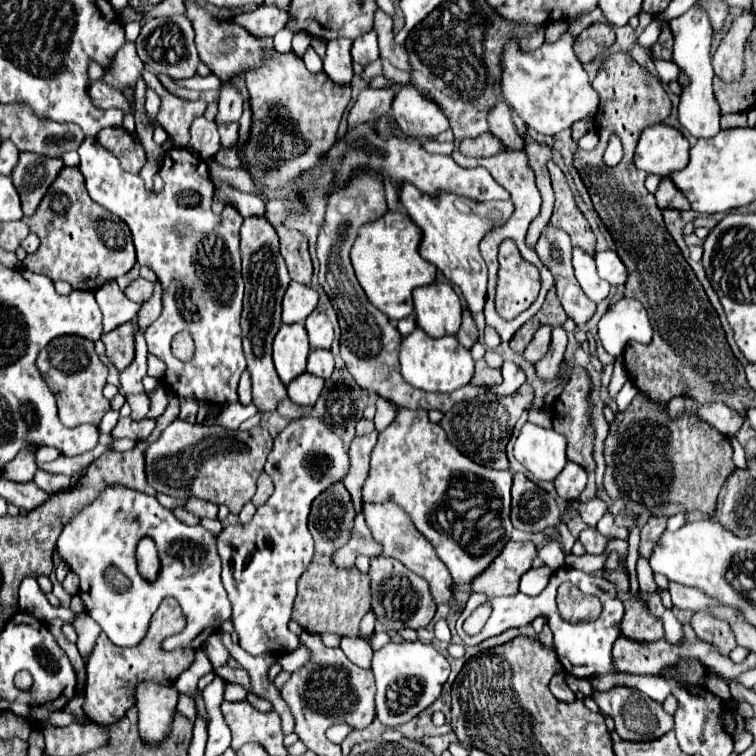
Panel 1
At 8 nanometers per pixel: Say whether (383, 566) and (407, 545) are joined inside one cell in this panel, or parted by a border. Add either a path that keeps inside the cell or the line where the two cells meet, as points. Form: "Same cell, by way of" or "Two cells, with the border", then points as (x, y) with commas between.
Two cells, with the border (383, 554), (385, 557), (401, 561), (413, 573), (426, 579), (429, 582), (433, 599), (438, 604)

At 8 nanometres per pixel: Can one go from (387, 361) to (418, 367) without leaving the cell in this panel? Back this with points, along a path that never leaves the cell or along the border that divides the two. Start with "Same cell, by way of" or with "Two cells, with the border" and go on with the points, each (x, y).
Two cells, with the border (404, 338), (398, 358), (402, 376), (409, 385), (429, 393), (445, 394), (452, 393), (470, 384)

